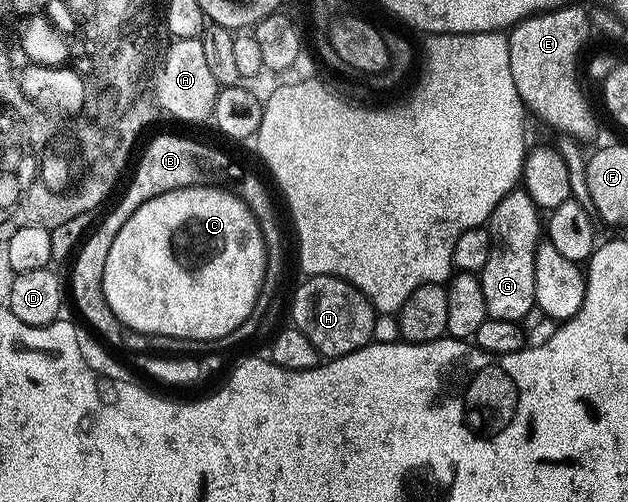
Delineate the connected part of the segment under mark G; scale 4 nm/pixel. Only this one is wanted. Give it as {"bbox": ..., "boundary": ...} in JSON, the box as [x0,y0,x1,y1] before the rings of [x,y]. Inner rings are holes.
{"bbox":[479,186,543,322],"boundary":[[[521,186],[507,193],[499,202],[499,206],[495,206],[495,210],[489,215],[487,227],[489,236],[493,239],[491,258],[479,274],[485,315],[488,319],[521,322],[529,311],[534,311],[536,298],[533,254],[539,243],[538,237],[543,232],[542,221],[541,224],[537,221],[537,215],[537,205]]]}

